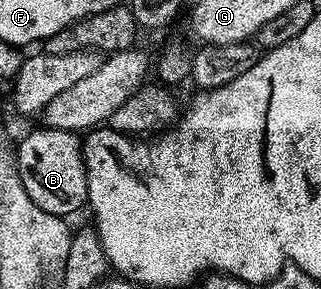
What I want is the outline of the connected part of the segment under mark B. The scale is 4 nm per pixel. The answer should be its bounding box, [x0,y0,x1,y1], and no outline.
[17,126,87,218]

